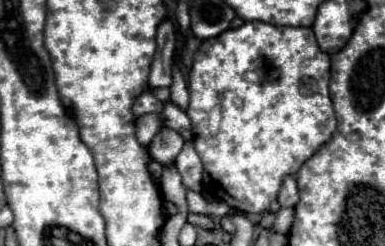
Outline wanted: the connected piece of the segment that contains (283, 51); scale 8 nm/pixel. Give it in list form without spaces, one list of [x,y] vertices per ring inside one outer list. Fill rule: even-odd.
[[[244,22],[240,28],[236,30],[226,30],[222,32],[218,38],[210,38],[204,40],[200,44],[200,48],[194,52],[194,64],[192,64],[192,72],[190,72],[190,82],[188,82],[188,90],[190,90],[190,106],[188,106],[188,118],[192,120],[192,130],[194,130],[194,148],[204,164],[204,174],[206,174],[206,190],[224,190],[224,192],[208,192],[212,198],[218,198],[222,202],[226,202],[228,206],[242,210],[242,212],[250,212],[250,214],[260,214],[266,212],[270,208],[270,202],[276,200],[278,190],[282,180],[288,174],[296,174],[300,170],[300,166],[322,146],[330,140],[332,132],[336,130],[336,116],[334,116],[334,108],[332,108],[332,100],[330,98],[329,82],[330,82],[330,56],[326,52],[320,50],[312,28],[294,28],[294,26],[276,26],[276,24],[266,24],[266,22]],[[214,106],[222,106],[222,120],[218,124],[218,130],[210,130],[208,126],[208,116],[212,112]]]

